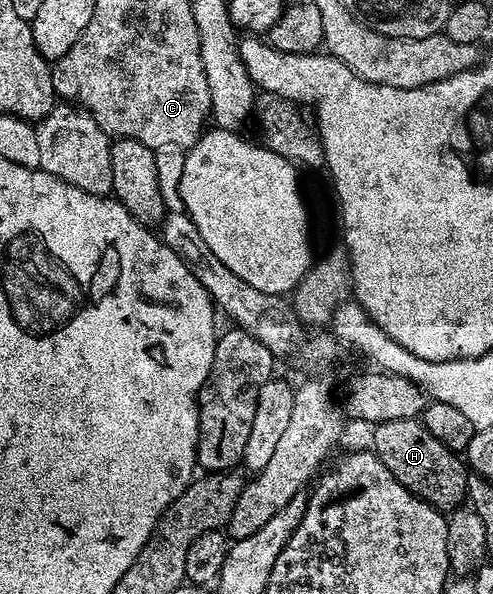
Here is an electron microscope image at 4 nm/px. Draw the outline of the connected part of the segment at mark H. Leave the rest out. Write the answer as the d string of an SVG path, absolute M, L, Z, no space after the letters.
M402 419L401 421L385 421L374 424L370 446L375 456L409 489L419 498L437 510L450 513L467 499L468 468L464 460L456 452L451 451L419 419Z

